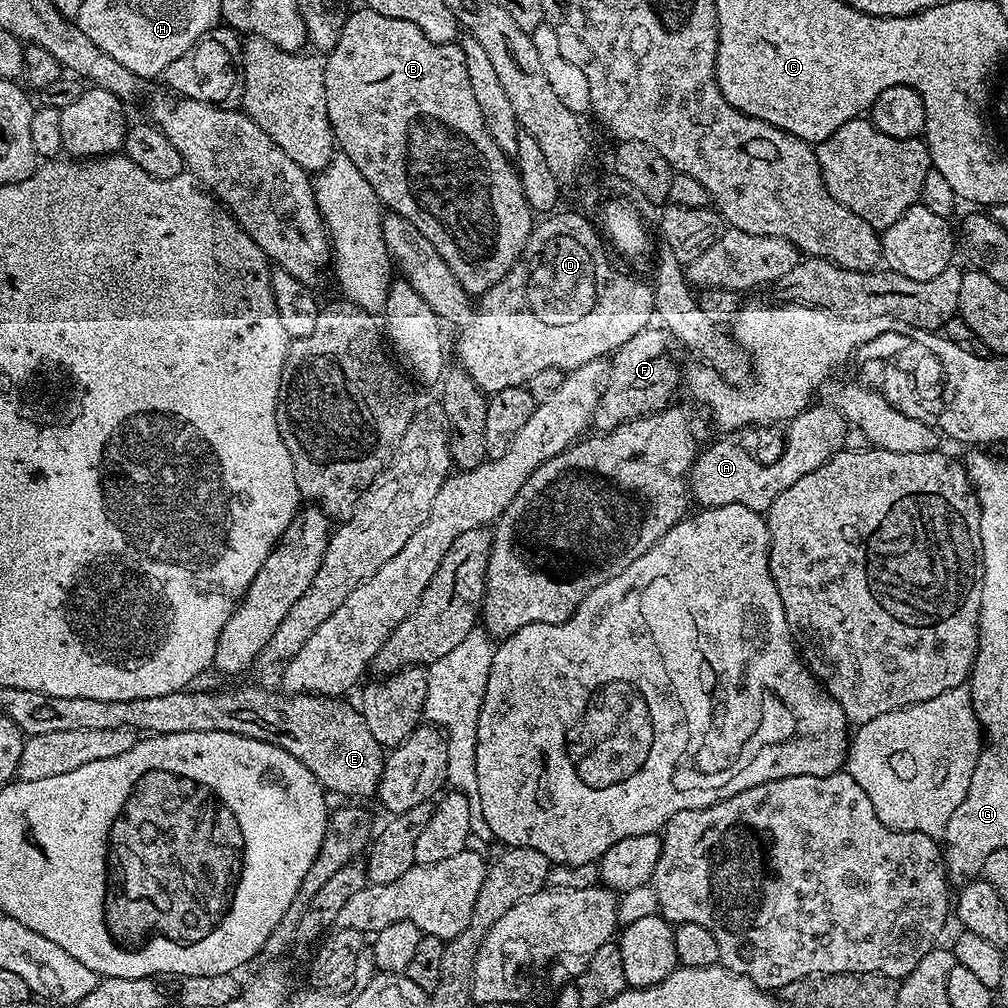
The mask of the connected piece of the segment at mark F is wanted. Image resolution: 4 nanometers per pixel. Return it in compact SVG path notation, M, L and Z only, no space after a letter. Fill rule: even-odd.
M649 326L634 334L634 338L630 338L630 342L622 345L617 352L611 353L600 403L592 413L592 424L598 426L600 432L610 432L629 420L648 416L651 412L661 412L673 403L672 395L676 387L682 384L682 368L680 372L675 358L668 353L668 340L670 336L667 331Z

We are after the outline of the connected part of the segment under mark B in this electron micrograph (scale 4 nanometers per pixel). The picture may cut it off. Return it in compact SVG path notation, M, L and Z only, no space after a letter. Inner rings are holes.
M361 6L357 12L349 11L347 15L345 15L344 25L338 34L338 42L333 46L331 52L327 53L326 59L323 61L323 66L324 85L326 86L326 110L328 111L332 134L339 151L343 153L343 155L348 156L350 162L354 162L354 166L358 166L358 170L362 173L362 178L366 178L366 182L370 182L370 186L374 190L374 194L379 198L381 205L383 205L385 209L397 212L402 218L406 218L410 221L430 242L430 246L434 246L434 250L438 250L442 262L446 262L446 266L450 268L450 274L454 274L454 278L458 278L462 290L466 290L468 295L473 298L479 298L483 296L484 293L489 292L489 290L515 266L516 261L520 259L522 250L526 246L526 242L530 238L534 227L534 213L531 206L526 202L526 194L522 194L522 182L520 181L519 172L516 171L515 163L513 163L505 152L498 150L498 142L494 142L494 138L490 138L490 130L486 130L486 122L482 122L482 110L478 110L478 101L474 98L473 92L470 91L470 77L466 74L466 58L459 43L439 44L438 42L430 42L430 38L426 38L426 34L422 34L422 30L418 30L418 26L414 26L414 22L402 22L402 18L386 18L386 14L378 14L370 7Z

